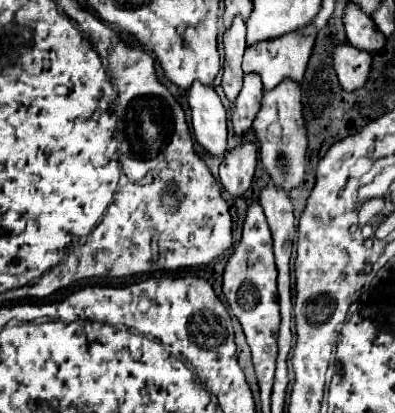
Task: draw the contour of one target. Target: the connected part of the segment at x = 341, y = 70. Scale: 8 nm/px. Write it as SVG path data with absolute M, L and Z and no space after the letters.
M351 43L335 45L333 69L339 77L341 87L345 91L353 91L353 89L365 85L369 69L371 69L371 55L363 49L353 47Z

